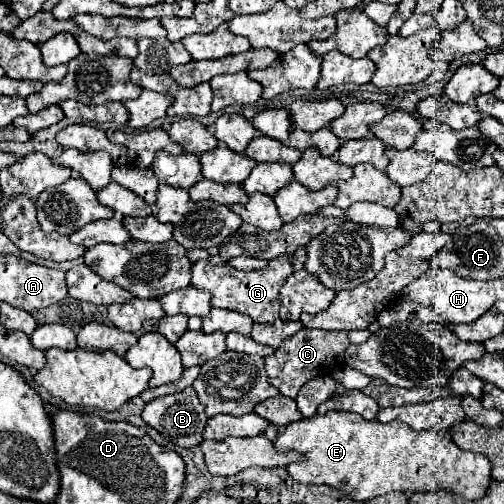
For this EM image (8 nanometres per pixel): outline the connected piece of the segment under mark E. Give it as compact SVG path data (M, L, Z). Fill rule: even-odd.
M326 412L314 414L312 418L302 418L284 428L274 440L274 448L280 452L296 450L306 460L292 462L286 466L288 476L300 484L328 484L352 500L370 500L388 492L436 492L446 490L458 494L468 500L478 500L486 494L486 486L490 484L490 460L478 452L466 452L458 448L450 436L450 432L424 430L416 432L410 426L394 420L390 424L380 424L376 420L364 420L354 412Z

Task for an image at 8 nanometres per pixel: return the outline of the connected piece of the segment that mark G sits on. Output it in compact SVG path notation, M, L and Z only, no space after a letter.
M278 256L268 262L266 268L254 270L254 272L242 272L232 268L230 264L216 264L212 266L208 260L198 260L192 264L192 282L190 286L198 290L208 290L214 296L216 308L236 310L240 314L250 316L254 322L274 322L280 312L280 300L278 292L286 278L294 272L292 268L292 256Z

